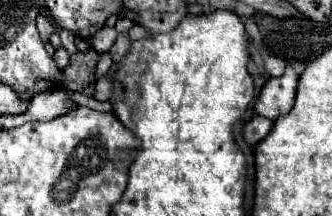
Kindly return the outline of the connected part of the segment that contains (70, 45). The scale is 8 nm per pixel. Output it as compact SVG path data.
M62 29L60 30L59 36L62 46L67 50L69 55L73 55L77 52L77 48L75 46L76 37L74 36L74 34L72 34L68 30Z

